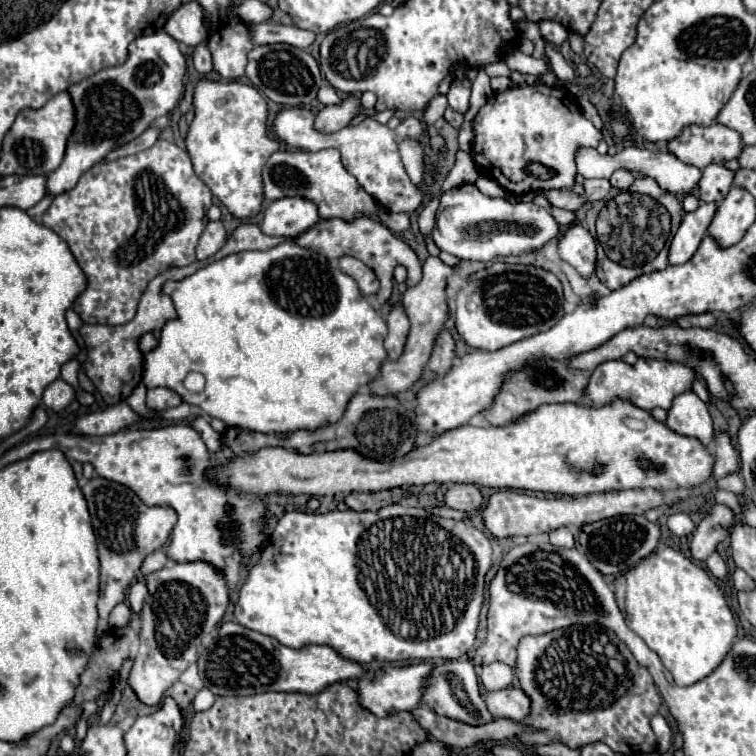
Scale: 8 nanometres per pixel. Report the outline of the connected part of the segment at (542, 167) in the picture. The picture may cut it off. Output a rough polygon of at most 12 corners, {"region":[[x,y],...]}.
{"region":[[565,88],[477,112],[473,160],[509,194],[573,188],[603,134]]}

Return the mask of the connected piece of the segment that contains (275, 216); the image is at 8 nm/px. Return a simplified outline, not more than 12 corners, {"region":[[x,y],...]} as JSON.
{"region":[[281,198],[265,208],[267,236],[299,236],[319,222],[305,198]]}

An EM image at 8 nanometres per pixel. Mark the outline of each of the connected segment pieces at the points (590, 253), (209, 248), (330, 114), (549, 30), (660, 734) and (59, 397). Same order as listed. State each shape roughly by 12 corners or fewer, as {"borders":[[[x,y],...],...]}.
{"borders":[[[573,224],[559,256],[583,278],[595,274],[595,240]],[[209,222],[197,244],[197,260],[225,244],[223,224]],[[349,94],[341,104],[325,106],[315,116],[319,132],[337,132],[357,116],[373,116]],[[547,22],[545,38],[561,46],[569,32],[559,22]],[[661,714],[653,716],[659,752],[671,748],[671,728]],[[61,378],[47,386],[43,404],[55,412],[75,400],[75,388]]]}

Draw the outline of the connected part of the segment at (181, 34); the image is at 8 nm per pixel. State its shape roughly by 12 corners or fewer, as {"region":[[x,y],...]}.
{"region":[[197,2],[183,4],[165,24],[171,38],[191,48],[209,34]]}

